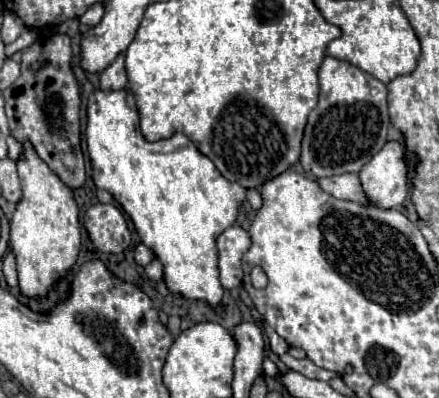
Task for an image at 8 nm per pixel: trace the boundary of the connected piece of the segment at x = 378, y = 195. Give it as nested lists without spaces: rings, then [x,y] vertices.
[[[387,143],[361,171],[361,187],[369,195],[369,203],[381,209],[399,207],[409,199],[407,165],[401,143]]]

